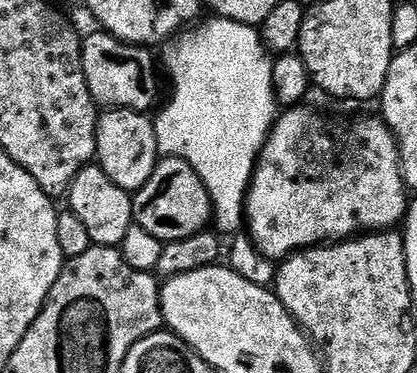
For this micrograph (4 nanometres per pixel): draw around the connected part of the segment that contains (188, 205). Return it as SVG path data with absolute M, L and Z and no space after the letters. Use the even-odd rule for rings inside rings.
M163 157L156 165L149 183L134 194L136 214L134 224L145 227L164 242L180 241L204 232L212 224L211 196L205 191L197 171L176 157Z

